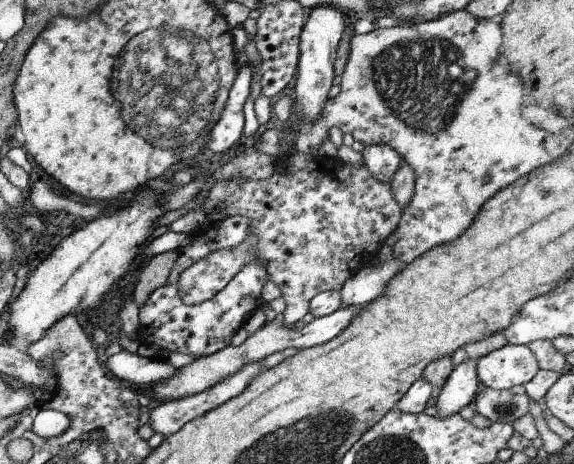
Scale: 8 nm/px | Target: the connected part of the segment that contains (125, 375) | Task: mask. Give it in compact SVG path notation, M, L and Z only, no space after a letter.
M122 349L117 354L107 357L104 364L114 378L136 389L140 384L155 384L159 380L167 380L177 370L163 359L142 358Z

